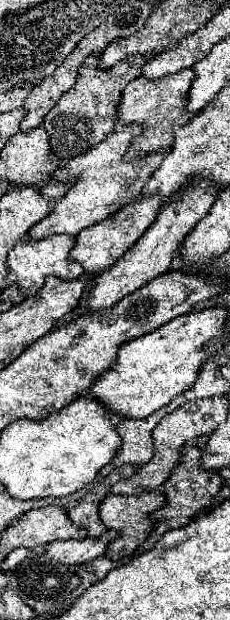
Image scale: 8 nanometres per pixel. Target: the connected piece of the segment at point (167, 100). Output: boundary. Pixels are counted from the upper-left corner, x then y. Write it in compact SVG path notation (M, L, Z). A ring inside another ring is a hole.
M186 69L186 71L178 71L174 75L166 75L160 79L138 77L126 85L126 89L122 93L122 101L118 105L116 123L118 125L128 125L128 123L142 123L144 125L144 133L138 135L130 145L128 159L134 159L144 153L154 153L154 151L166 149L170 143L174 143L174 129L192 119L192 113L186 111L188 91L190 91L192 81L194 81L194 71Z

